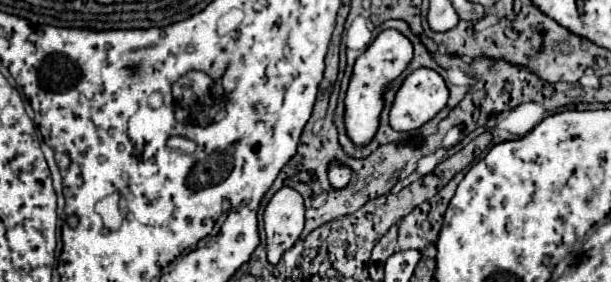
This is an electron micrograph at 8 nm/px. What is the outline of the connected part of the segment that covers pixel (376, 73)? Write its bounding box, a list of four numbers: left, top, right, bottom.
[344,29,412,145]

